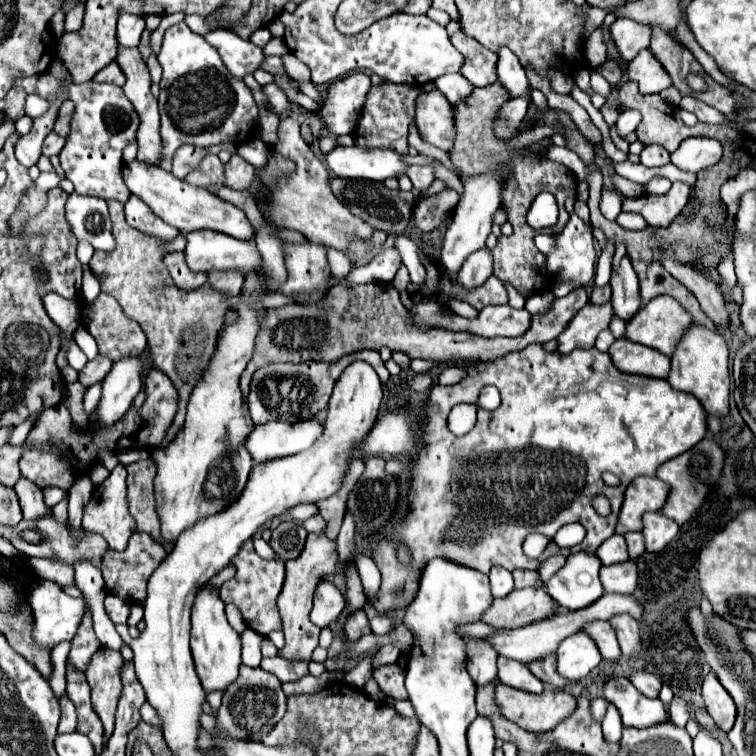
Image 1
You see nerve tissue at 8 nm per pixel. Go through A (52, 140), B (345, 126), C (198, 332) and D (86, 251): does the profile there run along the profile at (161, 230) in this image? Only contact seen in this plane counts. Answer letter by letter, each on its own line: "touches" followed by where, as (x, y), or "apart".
A: apart
B: apart
C: touches (140, 229)
D: apart

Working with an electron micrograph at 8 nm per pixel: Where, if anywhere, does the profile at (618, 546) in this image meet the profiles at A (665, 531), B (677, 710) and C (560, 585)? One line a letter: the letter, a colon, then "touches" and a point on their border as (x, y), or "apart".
A: apart
B: apart
C: touches (598, 558)

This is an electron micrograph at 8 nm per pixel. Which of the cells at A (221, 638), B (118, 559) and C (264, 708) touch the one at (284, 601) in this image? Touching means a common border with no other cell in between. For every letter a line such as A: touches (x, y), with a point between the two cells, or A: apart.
A: apart
B: apart
C: apart

